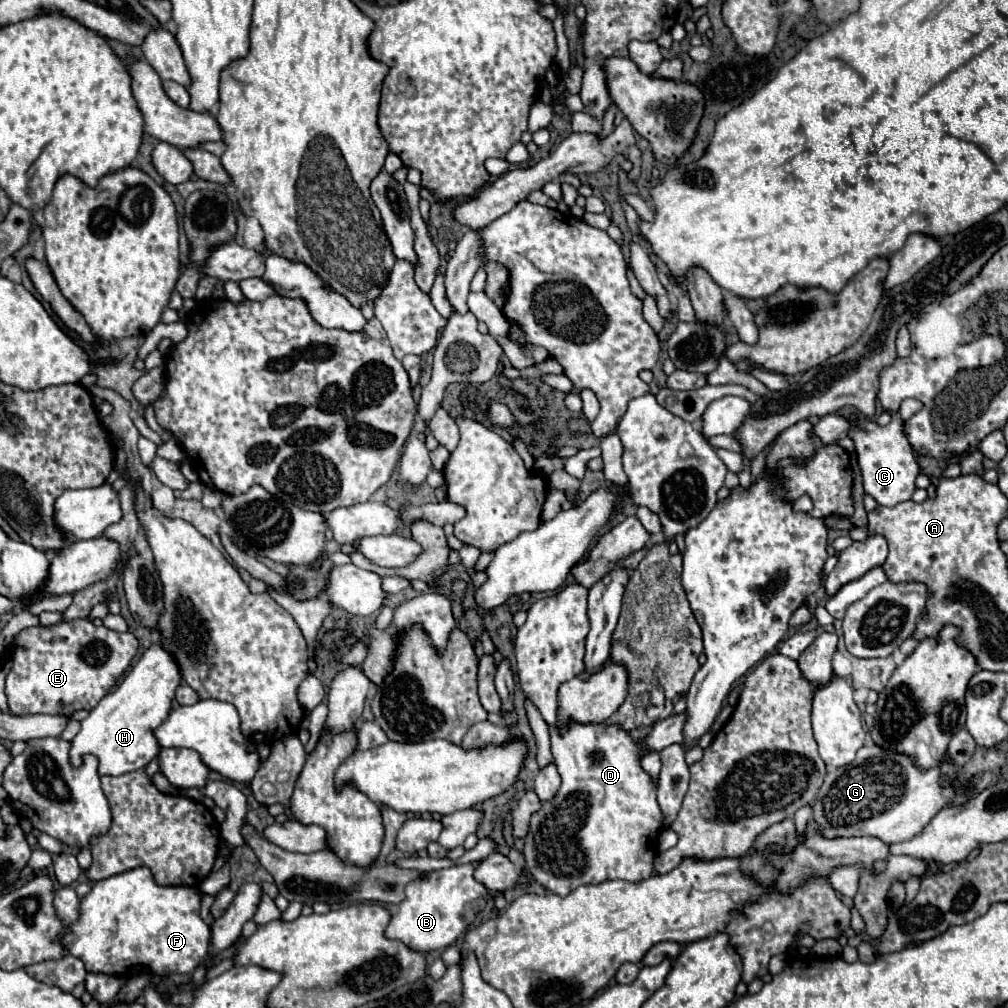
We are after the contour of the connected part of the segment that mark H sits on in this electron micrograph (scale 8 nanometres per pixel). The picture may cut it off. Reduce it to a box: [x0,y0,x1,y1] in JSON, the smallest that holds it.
[70,643,180,777]

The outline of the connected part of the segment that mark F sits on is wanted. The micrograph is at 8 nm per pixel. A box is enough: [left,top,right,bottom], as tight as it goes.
[62,867,210,977]

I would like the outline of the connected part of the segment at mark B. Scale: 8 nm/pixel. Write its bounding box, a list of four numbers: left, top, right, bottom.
[386,861,488,953]

